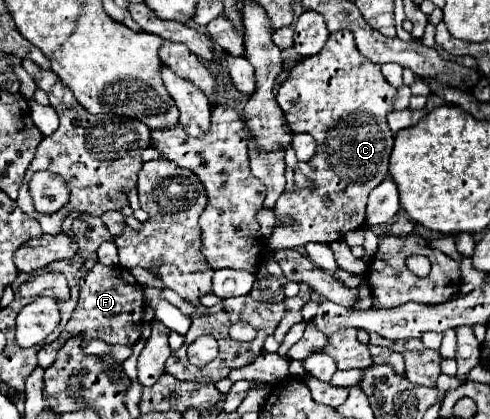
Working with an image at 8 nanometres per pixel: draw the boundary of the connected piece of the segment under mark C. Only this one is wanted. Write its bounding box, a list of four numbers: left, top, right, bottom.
[268,30,396,250]

